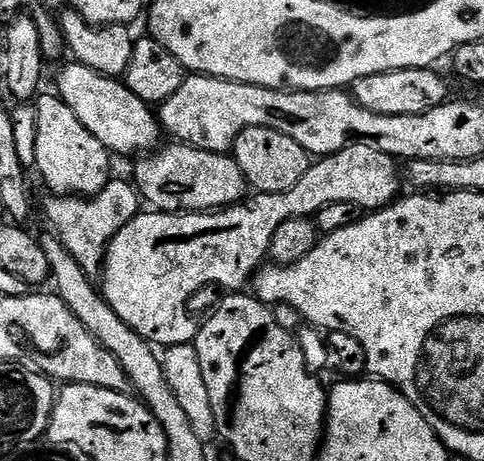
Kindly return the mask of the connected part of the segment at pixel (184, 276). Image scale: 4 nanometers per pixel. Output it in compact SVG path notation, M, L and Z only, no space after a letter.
M352 142L348 147L333 152L331 156L315 159L304 178L300 178L300 182L296 182L296 186L292 186L292 190L287 192L260 192L243 200L241 204L234 204L231 208L217 212L139 211L138 216L132 218L132 222L128 222L128 226L124 226L124 230L120 230L120 234L116 234L116 238L112 238L112 242L106 247L106 261L102 263L100 273L102 297L108 302L108 306L112 306L112 310L116 310L116 314L120 314L120 318L124 318L124 322L128 322L128 326L132 326L132 330L136 330L136 334L140 334L151 344L163 349L193 344L200 324L186 313L186 303L209 284L226 288L222 290L245 289L242 287L251 283L252 277L269 257L272 238L276 230L284 226L284 222L317 217L324 206L336 202L348 202L359 210L384 208L394 203L403 191L402 184L404 188L399 161L370 144Z

